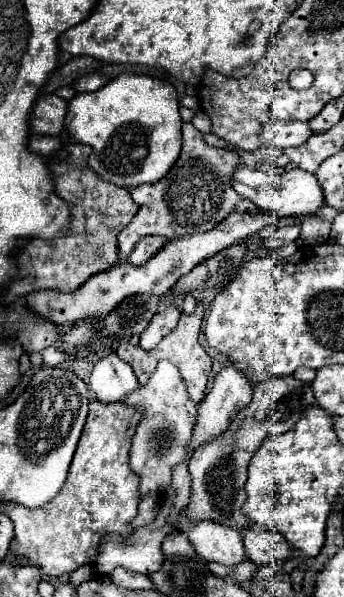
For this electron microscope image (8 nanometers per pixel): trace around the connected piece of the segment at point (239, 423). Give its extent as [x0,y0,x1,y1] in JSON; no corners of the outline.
[188,376,314,530]

